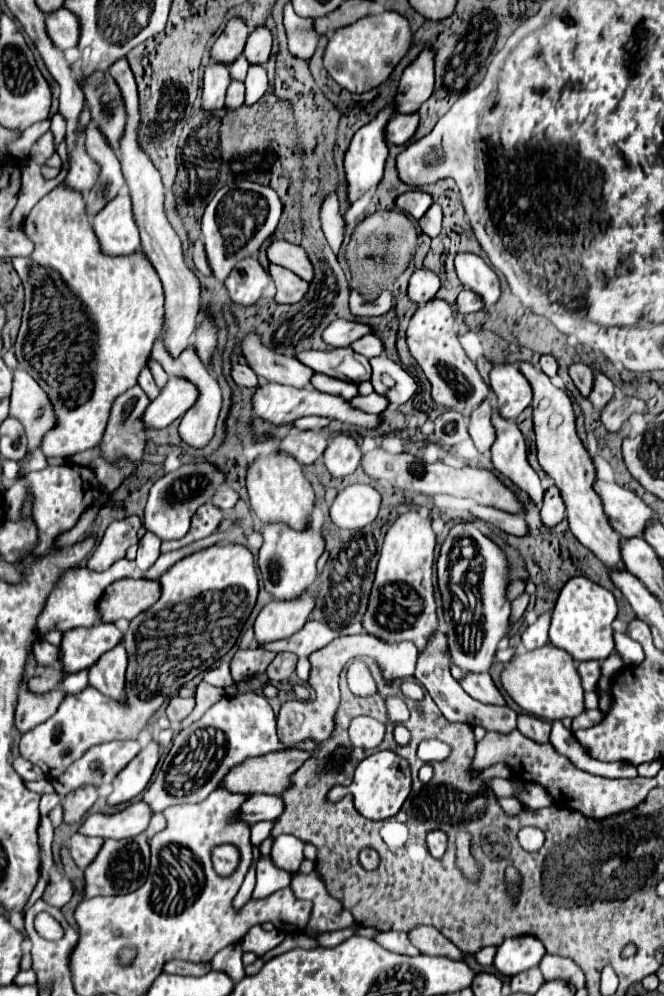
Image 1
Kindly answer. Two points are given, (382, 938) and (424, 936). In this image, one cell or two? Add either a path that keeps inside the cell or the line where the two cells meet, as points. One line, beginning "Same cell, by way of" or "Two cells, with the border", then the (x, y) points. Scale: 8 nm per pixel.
Two cells, with the border (407, 932), (409, 941), (411, 941), (411, 943), (415, 945), (417, 949), (419, 949), (419, 951), (421, 951), (421, 954)

